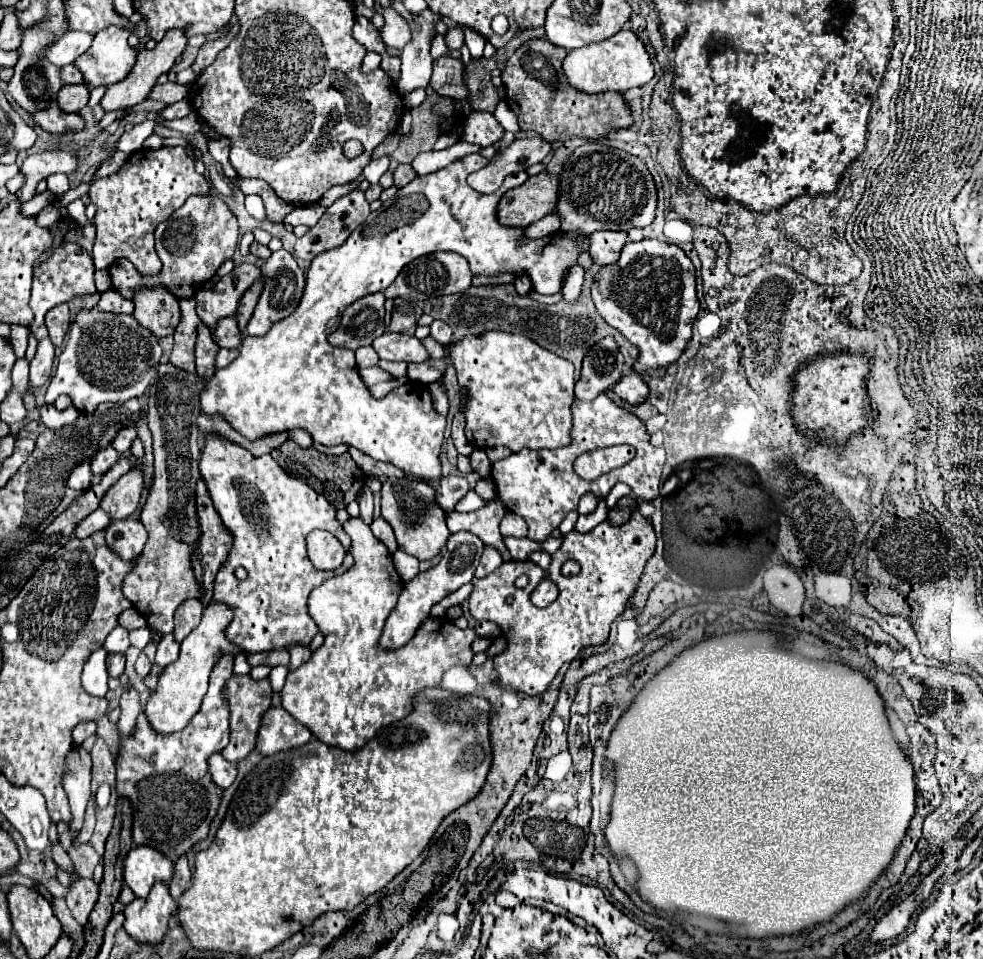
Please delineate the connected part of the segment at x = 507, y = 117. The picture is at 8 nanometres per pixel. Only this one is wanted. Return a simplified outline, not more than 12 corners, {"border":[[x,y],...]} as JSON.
{"border":[[498,102],[494,116],[504,126],[504,130],[514,136],[522,134],[516,114]]}

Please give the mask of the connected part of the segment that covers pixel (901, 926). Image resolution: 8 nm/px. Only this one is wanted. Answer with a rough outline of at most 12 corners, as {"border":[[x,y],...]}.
{"border":[[914,894],[880,918],[870,940],[896,938],[920,900]]}

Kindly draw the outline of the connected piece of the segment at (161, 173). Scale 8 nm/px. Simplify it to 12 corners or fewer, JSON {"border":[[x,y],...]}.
{"border":[[182,146],[142,148],[90,184],[94,264],[154,276],[154,230],[208,194]]}

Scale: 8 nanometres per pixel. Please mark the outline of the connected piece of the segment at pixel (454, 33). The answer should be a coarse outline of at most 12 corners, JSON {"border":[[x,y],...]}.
{"border":[[450,28],[446,34],[446,46],[464,44],[464,34],[460,28]]}

